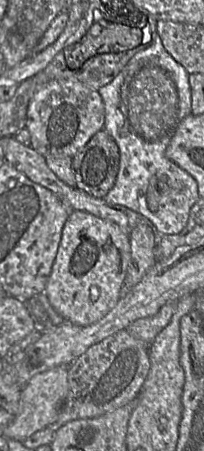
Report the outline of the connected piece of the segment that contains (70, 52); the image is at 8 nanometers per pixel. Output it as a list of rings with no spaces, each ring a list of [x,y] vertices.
[[[93,18],[87,32],[76,42],[64,49],[66,64],[71,69],[79,68],[83,63],[99,54],[120,52],[141,44],[143,30],[118,24],[105,18]]]

